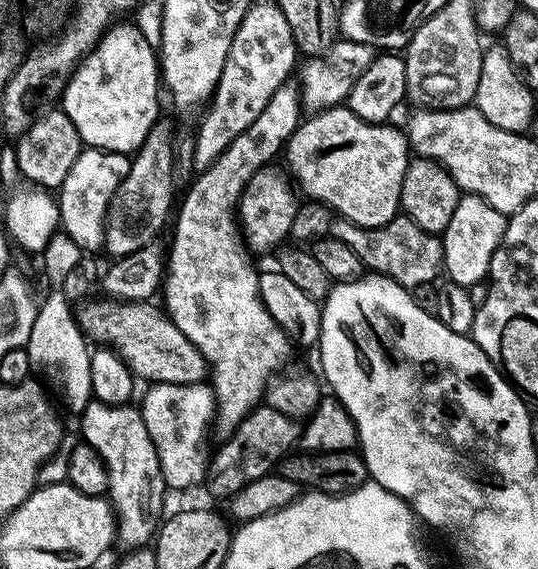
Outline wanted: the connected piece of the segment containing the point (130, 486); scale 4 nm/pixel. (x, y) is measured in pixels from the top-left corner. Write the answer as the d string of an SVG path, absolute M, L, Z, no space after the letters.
M92 399L90 404L81 413L83 419L82 439L103 460L103 465L107 468L107 493L109 503L114 509L115 522L117 525L118 543L123 543L127 548L139 548L142 544L150 545L157 532L157 519L155 520L155 507L159 504L159 499L165 493L163 483L163 467L159 464L159 455L149 438L149 430L143 421L143 413L138 407L132 406L112 406L103 404L98 399Z

